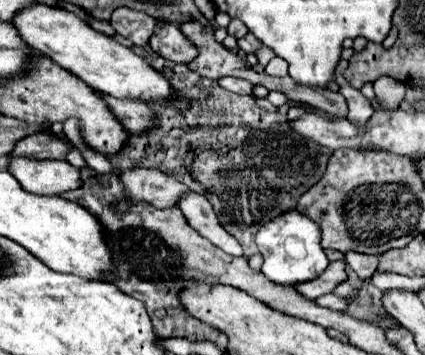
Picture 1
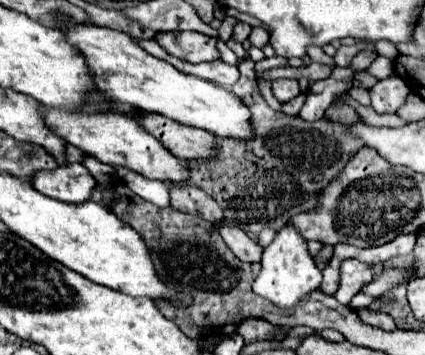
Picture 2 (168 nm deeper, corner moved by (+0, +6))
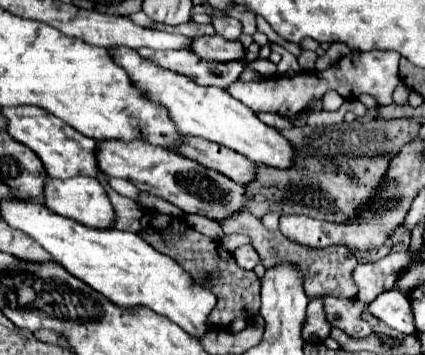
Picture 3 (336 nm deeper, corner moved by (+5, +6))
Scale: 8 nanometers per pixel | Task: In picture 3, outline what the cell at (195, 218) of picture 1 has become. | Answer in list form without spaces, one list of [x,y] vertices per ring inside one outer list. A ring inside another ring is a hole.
[[[243,245],[243,247],[239,247],[239,249],[233,253],[233,257],[235,257],[235,261],[237,261],[237,265],[239,265],[241,269],[253,269],[253,267],[261,261],[261,257],[259,257],[259,253],[253,249],[253,245]]]

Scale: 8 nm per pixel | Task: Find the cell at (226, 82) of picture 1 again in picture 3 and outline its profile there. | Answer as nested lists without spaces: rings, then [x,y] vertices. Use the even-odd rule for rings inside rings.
[[[139,49],[137,51],[143,59],[153,61],[155,65],[175,71],[179,75],[185,75],[197,85],[215,85],[215,87],[227,87],[233,81],[239,79],[241,71],[245,69],[243,61],[229,61],[229,63],[209,63],[205,59],[199,59],[193,51],[151,51],[151,49]]]

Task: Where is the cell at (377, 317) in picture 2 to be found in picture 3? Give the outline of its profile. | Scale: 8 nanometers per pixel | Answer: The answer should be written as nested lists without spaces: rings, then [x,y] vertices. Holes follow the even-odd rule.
[[[323,297],[323,307],[325,307],[325,315],[331,327],[345,331],[349,337],[363,339],[371,333],[371,325],[363,321],[361,317],[361,311],[363,311],[361,301]]]

